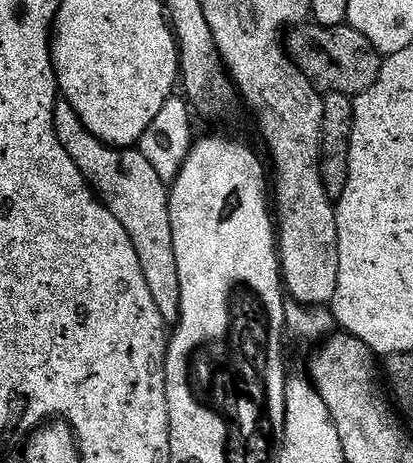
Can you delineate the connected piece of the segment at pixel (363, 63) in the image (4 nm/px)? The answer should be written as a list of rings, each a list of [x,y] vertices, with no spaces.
[[[303,23],[289,30],[284,44],[296,67],[300,67],[300,71],[304,71],[314,88],[323,94],[339,93],[352,98],[358,97],[368,91],[372,83],[376,83],[382,70],[383,54],[377,53],[372,43],[368,43],[368,39],[364,39],[364,35],[360,35],[360,31],[356,31],[348,23],[331,29]]]

